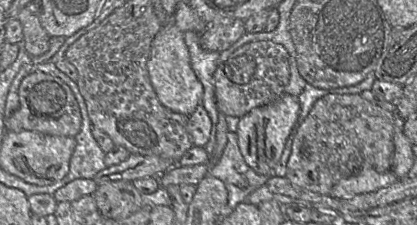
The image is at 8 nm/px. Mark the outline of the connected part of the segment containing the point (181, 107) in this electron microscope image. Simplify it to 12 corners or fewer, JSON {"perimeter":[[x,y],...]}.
{"perimeter":[[164,24],[148,72],[158,99],[189,117],[204,87],[191,67],[184,32]]}

